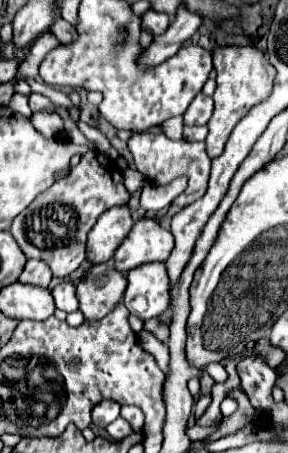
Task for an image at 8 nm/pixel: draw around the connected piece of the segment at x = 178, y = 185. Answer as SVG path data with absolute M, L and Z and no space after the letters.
M178 177L174 179L170 185L166 187L158 187L154 183L146 183L142 189L142 197L140 197L140 205L146 211L160 211L164 207L170 207L170 203L186 189L186 179Z

